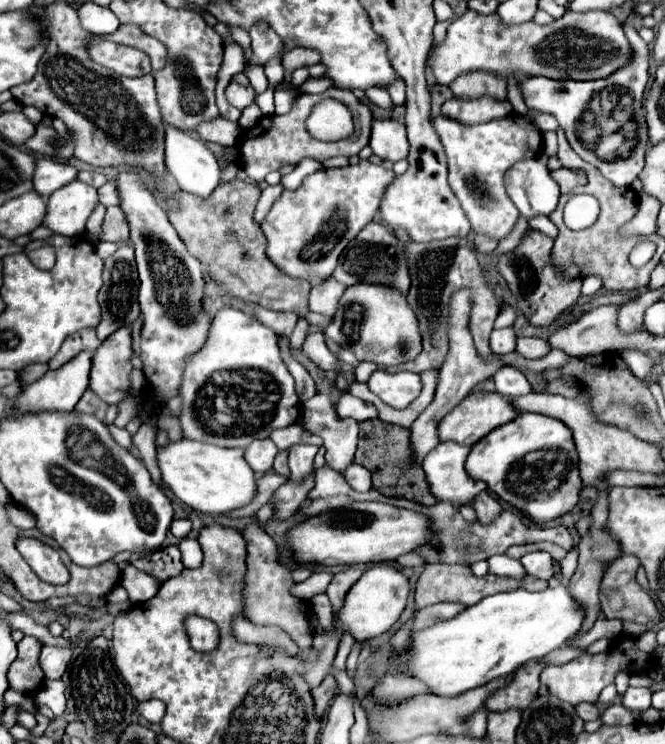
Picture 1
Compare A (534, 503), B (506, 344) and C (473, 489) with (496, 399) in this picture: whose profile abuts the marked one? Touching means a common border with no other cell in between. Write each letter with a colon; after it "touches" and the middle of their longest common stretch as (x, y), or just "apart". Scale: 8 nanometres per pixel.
A: touches (496, 427)
B: apart
C: touches (456, 441)

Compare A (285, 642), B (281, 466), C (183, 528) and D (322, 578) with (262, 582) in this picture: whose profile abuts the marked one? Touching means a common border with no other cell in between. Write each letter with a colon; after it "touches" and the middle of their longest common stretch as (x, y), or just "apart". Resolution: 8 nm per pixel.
A: touches (278, 627)
B: apart
C: apart
D: touches (292, 593)

